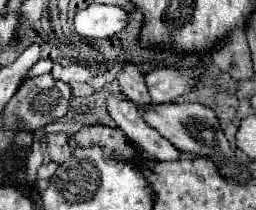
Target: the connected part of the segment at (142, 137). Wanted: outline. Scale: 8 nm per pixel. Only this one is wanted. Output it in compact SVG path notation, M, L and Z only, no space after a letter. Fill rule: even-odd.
M109 98L107 100L109 114L117 122L117 126L129 136L133 144L137 144L143 152L147 152L151 158L163 162L163 160L181 160L183 152L177 150L169 140L165 140L157 130L147 126L139 114L139 108L127 100L121 98Z

